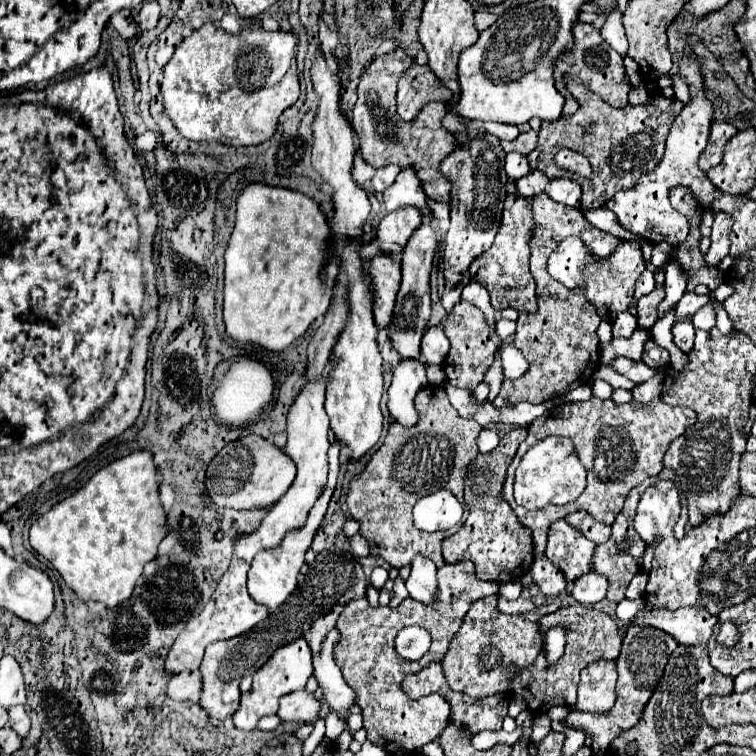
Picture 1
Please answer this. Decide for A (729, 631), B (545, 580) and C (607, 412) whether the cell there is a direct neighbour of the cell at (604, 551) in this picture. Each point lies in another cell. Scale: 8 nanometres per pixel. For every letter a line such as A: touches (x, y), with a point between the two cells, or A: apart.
A: apart
B: apart
C: touches (628, 494)

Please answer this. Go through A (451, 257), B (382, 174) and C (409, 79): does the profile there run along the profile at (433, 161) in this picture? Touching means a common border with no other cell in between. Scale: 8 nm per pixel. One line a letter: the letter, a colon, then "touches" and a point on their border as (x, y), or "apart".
A: touches (445, 175)
B: touches (390, 163)
C: touches (420, 108)

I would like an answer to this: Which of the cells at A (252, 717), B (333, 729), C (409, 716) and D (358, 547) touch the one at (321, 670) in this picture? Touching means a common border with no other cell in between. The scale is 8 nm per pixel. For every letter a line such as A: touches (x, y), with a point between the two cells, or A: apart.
A: touches (313, 667)
B: touches (338, 714)
C: touches (340, 668)
D: apart

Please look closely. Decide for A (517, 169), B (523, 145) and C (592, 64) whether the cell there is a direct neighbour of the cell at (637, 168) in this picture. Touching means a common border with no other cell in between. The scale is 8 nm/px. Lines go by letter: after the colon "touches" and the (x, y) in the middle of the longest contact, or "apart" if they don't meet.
A: touches (528, 162)
B: touches (535, 145)
C: touches (587, 88)

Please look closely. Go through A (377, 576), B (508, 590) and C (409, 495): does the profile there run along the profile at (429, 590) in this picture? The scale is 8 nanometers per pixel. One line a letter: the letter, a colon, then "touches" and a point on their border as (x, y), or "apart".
A: apart
B: apart
C: touches (426, 557)

